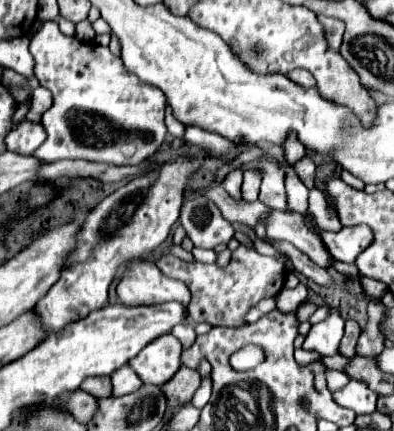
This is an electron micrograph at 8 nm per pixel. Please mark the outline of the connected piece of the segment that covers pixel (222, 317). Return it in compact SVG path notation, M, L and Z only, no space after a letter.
M239 245L231 253L231 261L225 267L219 265L207 265L199 261L181 261L173 255L163 255L157 261L157 267L163 275L171 279L183 281L189 291L191 291L191 301L189 301L189 319L195 323L211 323L223 325L223 327L239 327L243 323L243 315L255 307L261 299L277 295L285 287L286 271L277 271L277 261L275 257L265 257L255 251L255 247Z

